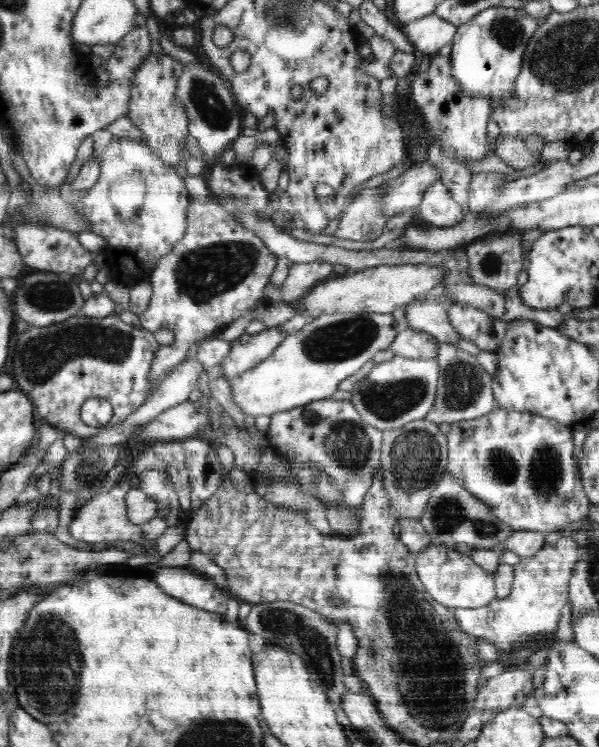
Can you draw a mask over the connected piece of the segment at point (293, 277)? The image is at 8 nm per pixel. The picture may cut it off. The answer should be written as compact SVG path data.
M307 262L294 263L289 268L289 273L282 282L282 297L284 302L293 303L303 297L314 285L324 282L334 274L334 269L330 263Z

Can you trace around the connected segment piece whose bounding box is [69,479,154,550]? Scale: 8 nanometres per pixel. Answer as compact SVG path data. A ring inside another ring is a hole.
M124 479L109 492L87 500L70 523L70 536L90 544L95 542L134 542L134 544L141 544L146 550L154 546L154 541L149 541L142 535L142 527L135 525L128 519L125 499L131 490L129 483L127 479Z

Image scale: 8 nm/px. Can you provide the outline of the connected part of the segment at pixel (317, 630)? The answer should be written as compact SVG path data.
M274 600L274 602L260 602L251 604L251 611L244 620L244 628L264 638L265 643L280 646L290 650L304 660L314 682L328 696L334 707L340 707L347 692L342 672L342 656L336 645L337 624L326 620L318 612L310 610L301 604L289 600Z

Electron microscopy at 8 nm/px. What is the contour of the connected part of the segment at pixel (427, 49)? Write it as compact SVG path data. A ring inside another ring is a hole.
M430 14L405 23L403 30L418 56L422 54L432 56L445 44L453 42L457 26Z

